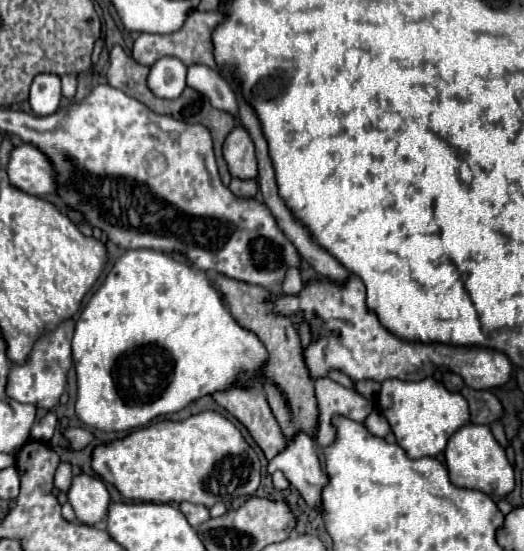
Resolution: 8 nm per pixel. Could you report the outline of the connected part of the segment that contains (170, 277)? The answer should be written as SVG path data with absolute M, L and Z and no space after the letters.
M127 250L111 268L111 272L107 274L105 282L99 286L99 290L91 296L87 308L81 312L77 324L75 324L75 334L73 334L73 360L75 360L75 370L77 370L77 418L81 422L85 422L87 426L93 426L97 430L103 432L125 432L125 430L135 430L141 428L145 424L149 424L151 420L155 420L157 416L165 416L171 412L179 412L183 410L187 404L191 404L193 400L205 396L205 394L213 394L215 390L225 390L229 386L253 386L259 384L259 380L255 378L257 370L261 368L261 364L265 362L267 352L263 348L263 344L259 342L259 338L255 338L255 334L251 334L249 330L243 330L229 314L229 310L223 306L219 292L211 286L207 274L203 270L191 268L187 264L181 264L177 260L173 260L169 254L159 252L159 250Z

